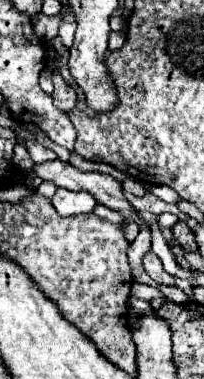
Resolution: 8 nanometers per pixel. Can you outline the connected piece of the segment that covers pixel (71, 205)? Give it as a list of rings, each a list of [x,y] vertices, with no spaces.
[[[58,188],[52,198],[52,204],[60,216],[76,216],[76,214],[92,212],[96,200],[92,198],[92,194],[86,192],[70,192],[66,188]]]

